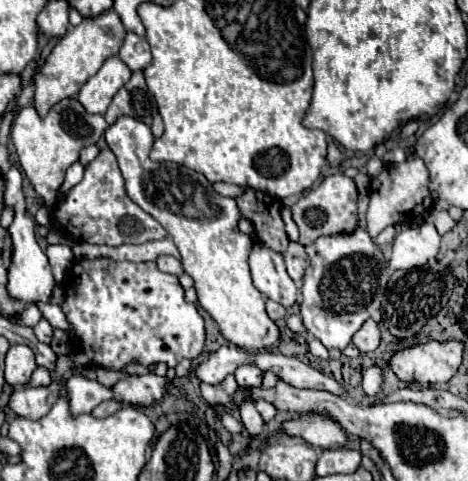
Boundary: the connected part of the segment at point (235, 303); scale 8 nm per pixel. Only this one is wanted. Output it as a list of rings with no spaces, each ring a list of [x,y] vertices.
[[[118,117],[116,123],[104,131],[104,137],[118,159],[128,197],[140,209],[150,213],[174,239],[182,255],[184,273],[194,279],[198,305],[206,309],[210,317],[220,325],[224,339],[244,351],[278,347],[280,329],[268,317],[264,297],[254,287],[250,277],[248,255],[254,241],[238,229],[242,213],[236,199],[216,193],[212,183],[202,173],[170,161],[150,161],[148,153],[154,137],[150,127],[134,117]]]

